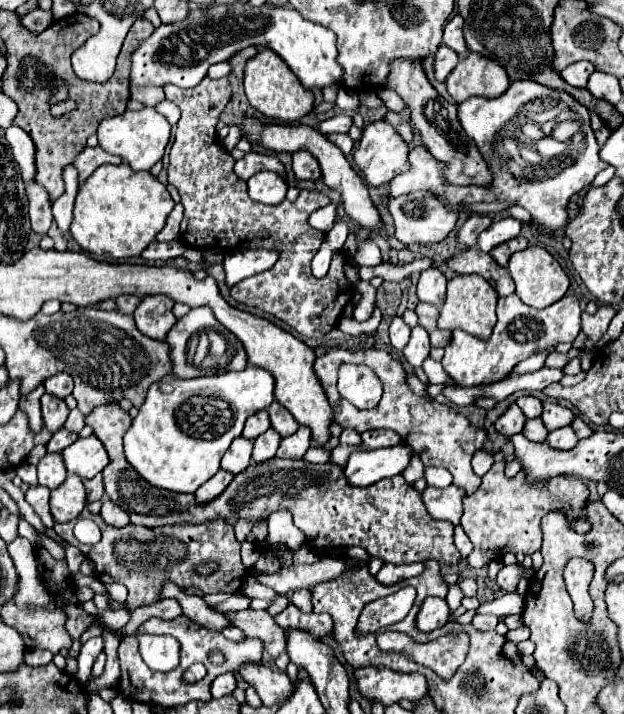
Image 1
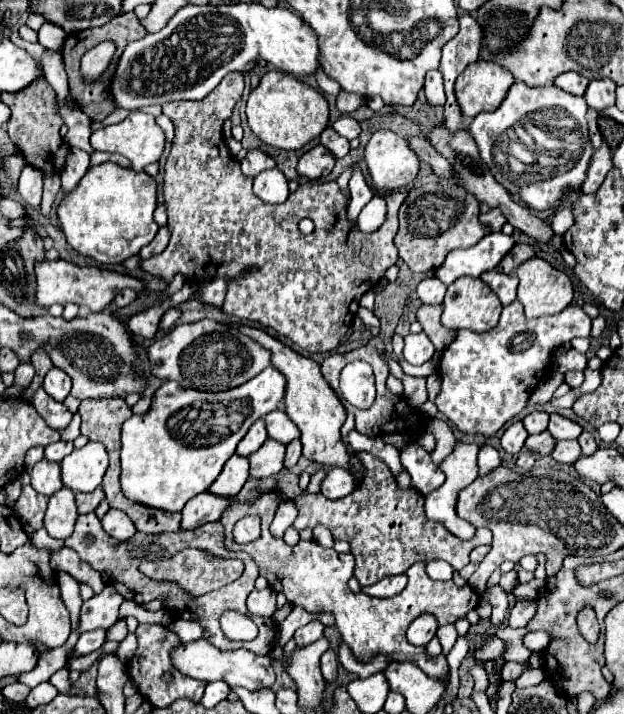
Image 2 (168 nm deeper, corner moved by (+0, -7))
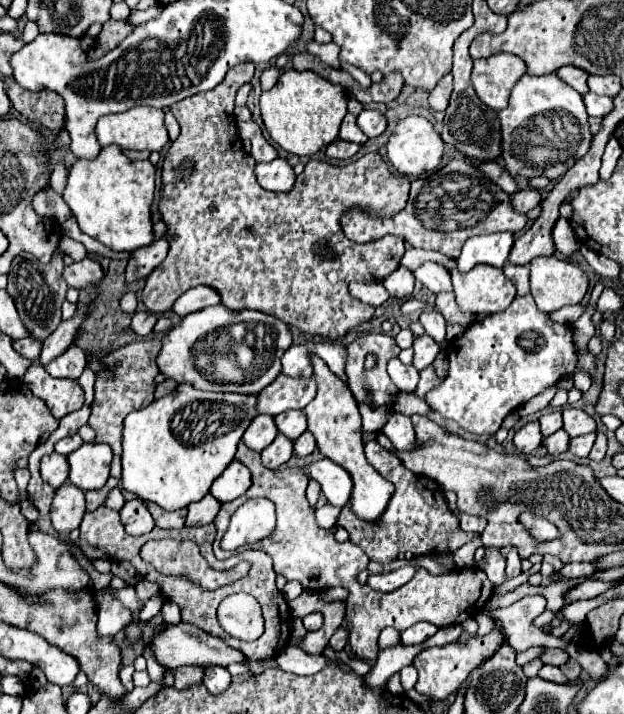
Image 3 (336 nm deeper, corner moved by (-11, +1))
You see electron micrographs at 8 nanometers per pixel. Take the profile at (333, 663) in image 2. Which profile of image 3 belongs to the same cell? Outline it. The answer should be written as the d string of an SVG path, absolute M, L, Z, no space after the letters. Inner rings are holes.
M341 627L341 629L337 629L337 631L335 631L335 635L331 637L329 647L331 647L333 651L343 651L343 649L345 649L345 645L347 645L347 631Z

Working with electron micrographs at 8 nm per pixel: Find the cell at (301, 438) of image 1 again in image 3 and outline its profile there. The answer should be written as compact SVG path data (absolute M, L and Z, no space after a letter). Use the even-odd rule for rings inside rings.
M305 431L297 441L295 441L295 455L297 457L309 457L315 451L315 439L309 431Z

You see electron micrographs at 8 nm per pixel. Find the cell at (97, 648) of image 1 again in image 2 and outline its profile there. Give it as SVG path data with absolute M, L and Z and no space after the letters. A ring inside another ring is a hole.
M94 629L94 631L86 631L80 635L78 643L76 643L76 655L88 655L96 649L100 649L100 645L106 641L106 631L104 629Z

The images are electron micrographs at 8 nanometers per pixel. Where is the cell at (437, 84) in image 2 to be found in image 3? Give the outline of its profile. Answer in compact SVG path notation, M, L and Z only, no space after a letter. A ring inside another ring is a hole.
M447 73L447 75L437 83L437 87L429 93L429 105L431 105L431 109L435 109L435 111L445 111L447 105L449 105L451 91L453 91L453 77L451 77L451 73Z

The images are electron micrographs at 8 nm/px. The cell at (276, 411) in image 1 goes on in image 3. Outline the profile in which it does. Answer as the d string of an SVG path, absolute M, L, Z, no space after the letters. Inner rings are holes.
M287 411L287 413L279 413L275 417L277 429L279 433L287 435L289 439L297 439L303 431L307 431L307 417L301 411Z

